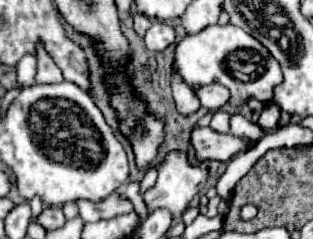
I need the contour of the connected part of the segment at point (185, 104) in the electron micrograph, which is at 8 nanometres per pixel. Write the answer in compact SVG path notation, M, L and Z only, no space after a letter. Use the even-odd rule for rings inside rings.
M175 72L171 74L171 86L173 86L173 98L175 98L175 104L177 104L177 112L181 116L195 114L201 108L197 94L187 84L183 84L183 80Z

